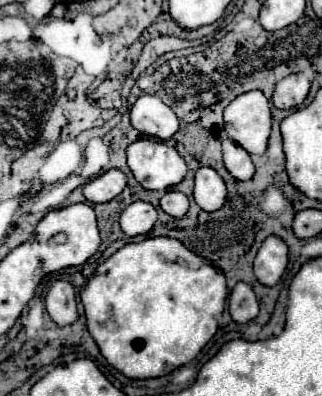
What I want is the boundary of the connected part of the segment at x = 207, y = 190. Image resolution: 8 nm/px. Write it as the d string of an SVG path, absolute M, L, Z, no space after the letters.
M199 168L195 174L195 202L205 212L215 212L225 204L227 188L213 168Z

